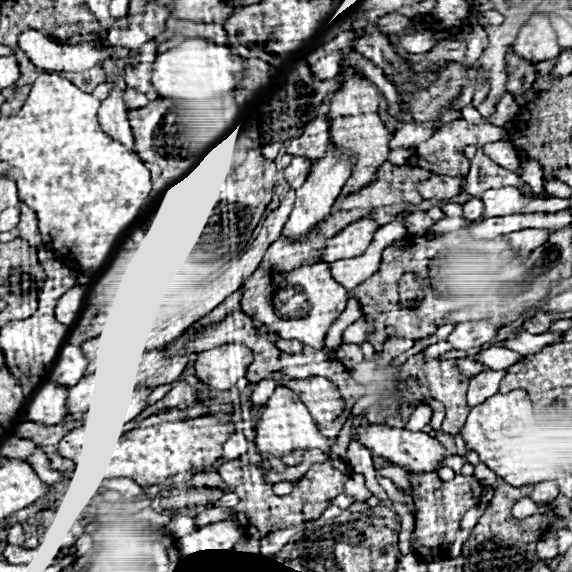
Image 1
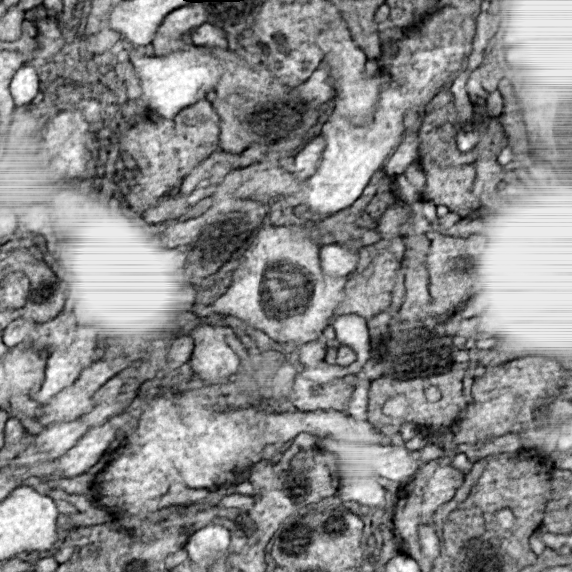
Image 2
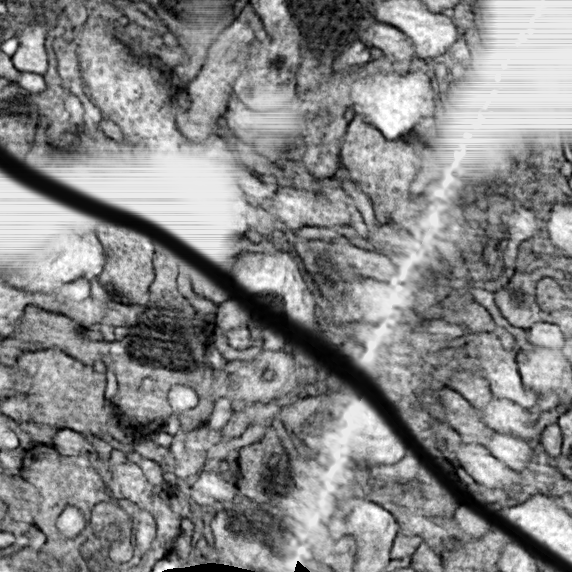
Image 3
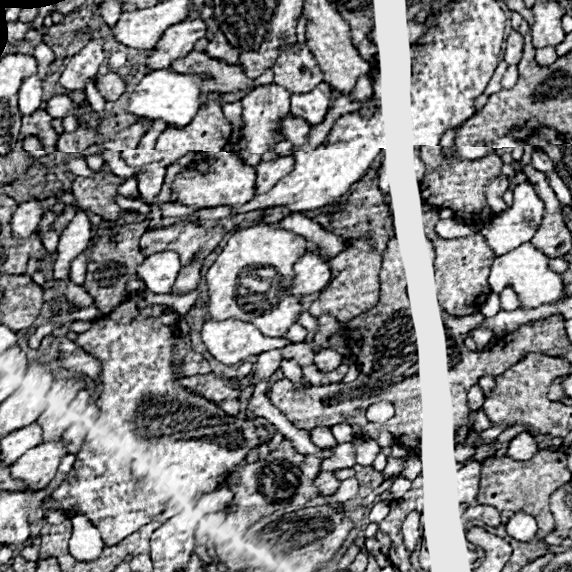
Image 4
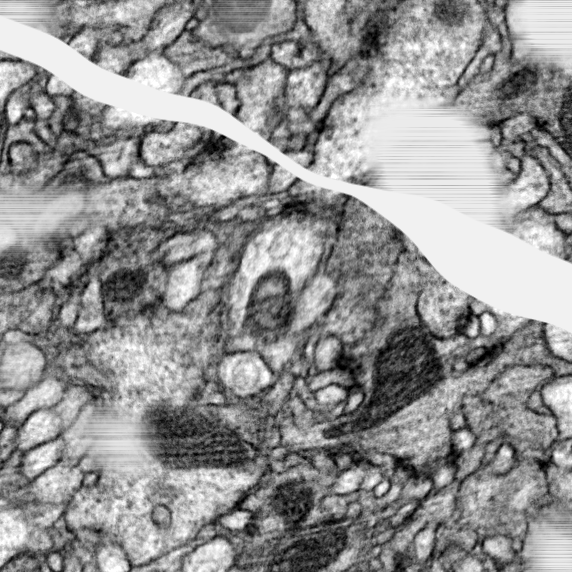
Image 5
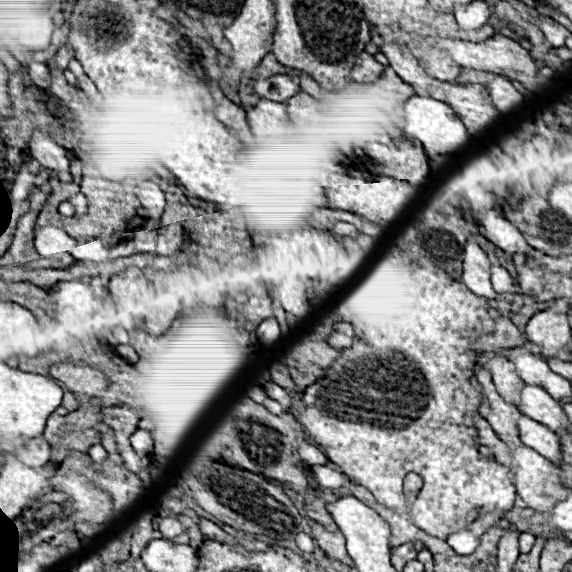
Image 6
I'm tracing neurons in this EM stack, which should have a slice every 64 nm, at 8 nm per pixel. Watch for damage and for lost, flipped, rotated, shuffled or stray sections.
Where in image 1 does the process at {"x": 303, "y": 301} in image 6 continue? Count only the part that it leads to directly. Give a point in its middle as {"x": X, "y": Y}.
{"x": 355, "y": 238}

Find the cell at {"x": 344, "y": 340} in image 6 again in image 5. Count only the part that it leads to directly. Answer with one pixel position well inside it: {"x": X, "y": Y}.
{"x": 210, "y": 395}

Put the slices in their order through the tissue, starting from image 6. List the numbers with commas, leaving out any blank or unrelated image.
6, 5, 4, 3, 2, 1

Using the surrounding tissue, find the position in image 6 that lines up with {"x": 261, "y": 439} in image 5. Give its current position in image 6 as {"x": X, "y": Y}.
{"x": 293, "y": 377}

